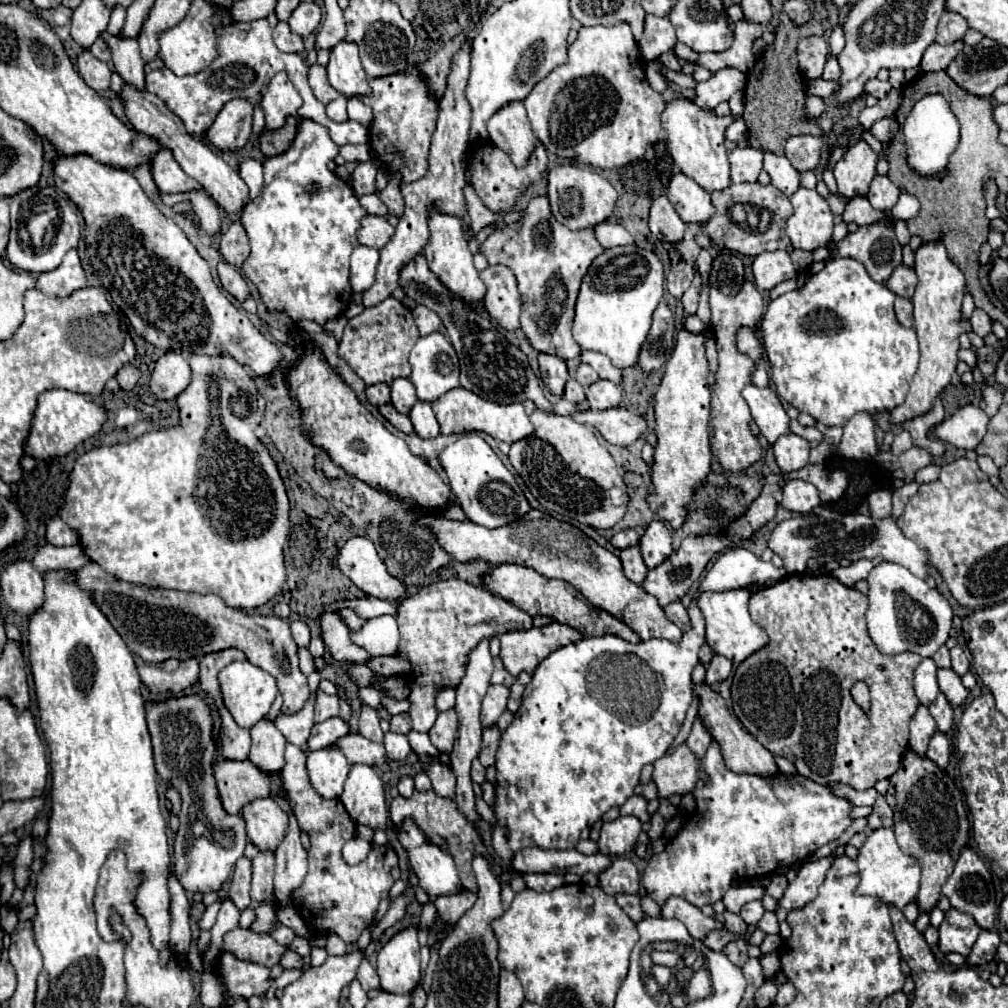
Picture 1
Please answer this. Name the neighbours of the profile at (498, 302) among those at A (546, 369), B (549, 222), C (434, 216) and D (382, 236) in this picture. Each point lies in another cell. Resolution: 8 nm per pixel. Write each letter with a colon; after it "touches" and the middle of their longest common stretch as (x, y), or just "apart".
A: apart
B: touches (517, 289)
C: touches (485, 289)
D: apart

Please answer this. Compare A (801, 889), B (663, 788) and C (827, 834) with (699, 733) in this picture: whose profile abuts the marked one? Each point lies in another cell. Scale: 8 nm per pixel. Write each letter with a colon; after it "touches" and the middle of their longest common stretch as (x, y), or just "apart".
A: apart
B: touches (691, 751)
C: touches (706, 750)

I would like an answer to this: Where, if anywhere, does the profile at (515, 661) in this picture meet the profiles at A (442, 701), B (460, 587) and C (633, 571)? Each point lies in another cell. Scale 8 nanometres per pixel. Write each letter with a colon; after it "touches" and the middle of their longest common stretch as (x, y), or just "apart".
A: apart
B: touches (516, 630)
C: apart

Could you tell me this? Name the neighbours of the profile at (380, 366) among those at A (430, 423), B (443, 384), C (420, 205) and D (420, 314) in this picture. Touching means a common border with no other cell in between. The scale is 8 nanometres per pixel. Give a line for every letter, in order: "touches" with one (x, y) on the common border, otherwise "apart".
A: apart
B: touches (408, 357)
C: touches (378, 302)
D: touches (415, 323)

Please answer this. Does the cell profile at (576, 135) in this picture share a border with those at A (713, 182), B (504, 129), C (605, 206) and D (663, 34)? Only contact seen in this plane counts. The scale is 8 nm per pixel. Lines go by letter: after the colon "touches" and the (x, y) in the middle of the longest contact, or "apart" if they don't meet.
A: touches (661, 121)
B: touches (530, 122)
C: touches (584, 165)
D: touches (640, 52)

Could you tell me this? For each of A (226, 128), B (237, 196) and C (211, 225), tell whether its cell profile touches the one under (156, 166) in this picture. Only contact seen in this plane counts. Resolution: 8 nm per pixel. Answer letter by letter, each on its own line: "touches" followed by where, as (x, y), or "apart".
A: apart
B: touches (182, 168)
C: touches (181, 191)

